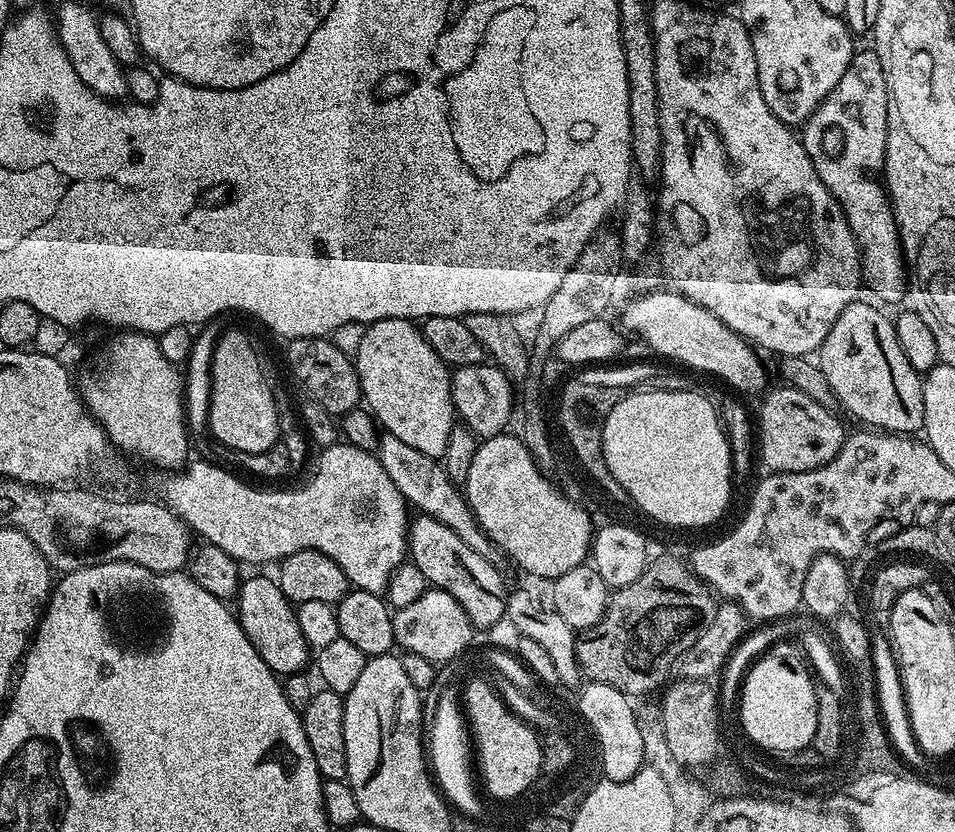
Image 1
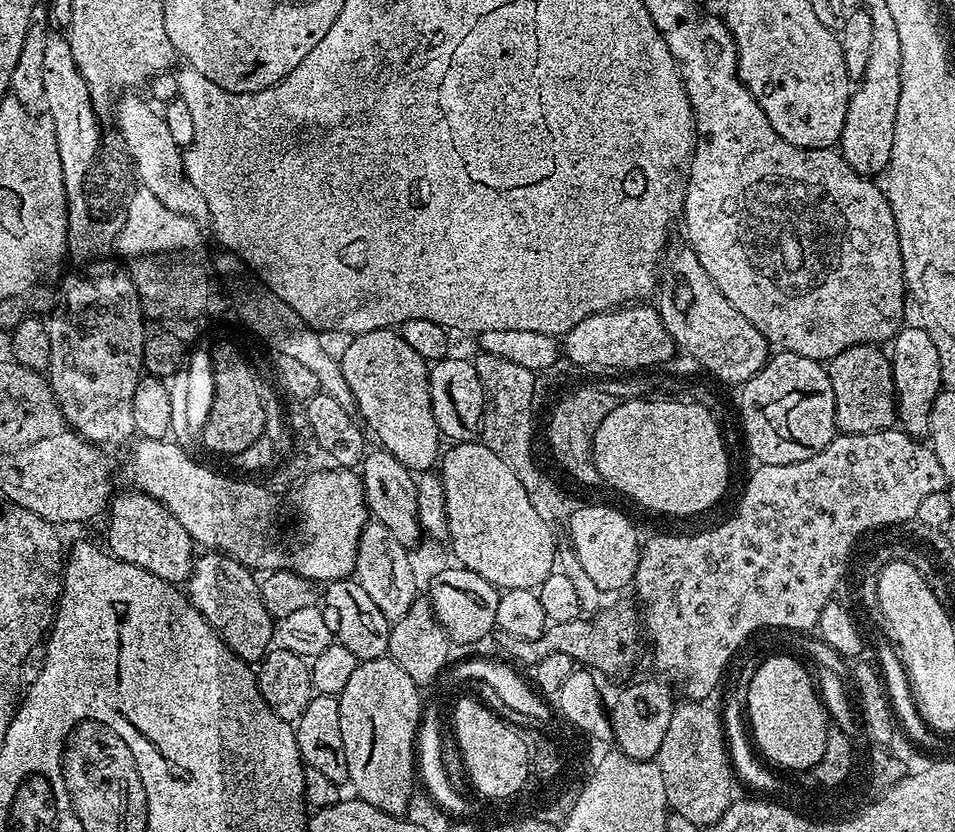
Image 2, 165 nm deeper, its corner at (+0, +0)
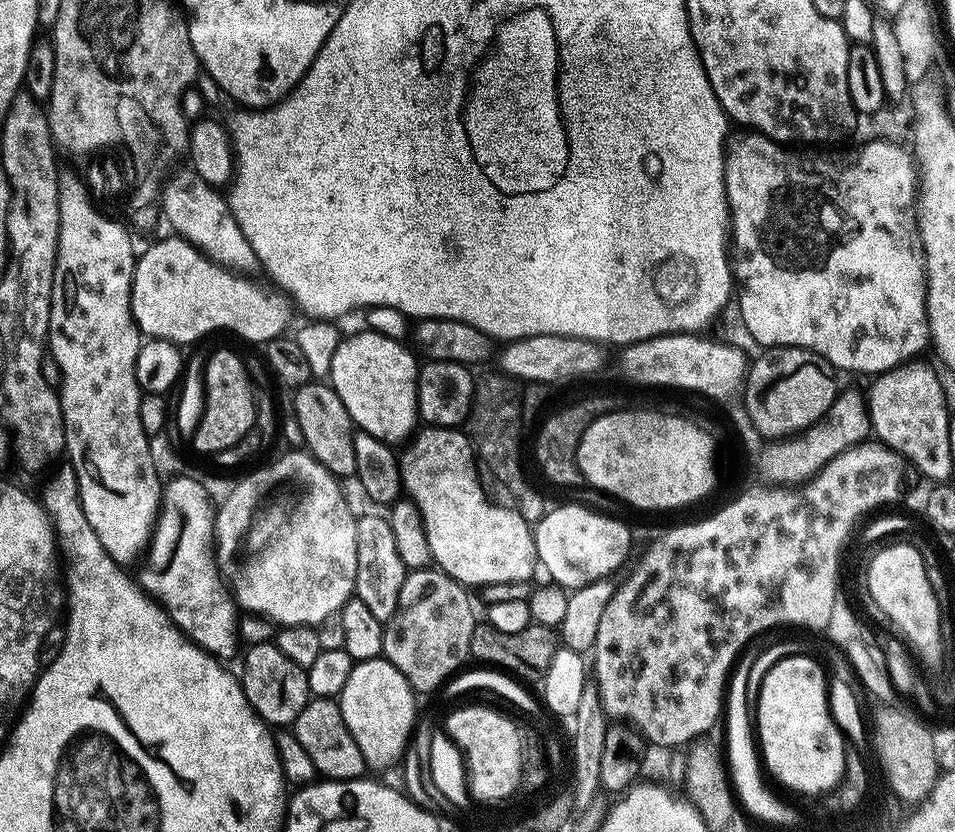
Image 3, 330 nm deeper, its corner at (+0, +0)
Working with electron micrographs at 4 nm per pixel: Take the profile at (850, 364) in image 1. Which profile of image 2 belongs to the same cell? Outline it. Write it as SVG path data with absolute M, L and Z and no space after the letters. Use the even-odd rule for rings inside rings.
M855 344L827 361L828 377L834 386L836 427L841 433L877 432L897 423L892 362L882 349L875 344Z

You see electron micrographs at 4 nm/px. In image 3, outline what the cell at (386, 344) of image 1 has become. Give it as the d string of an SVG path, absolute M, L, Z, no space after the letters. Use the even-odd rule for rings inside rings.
M371 330L363 331L356 332L353 336L345 335L338 350L334 350L330 383L338 398L342 398L342 406L346 406L353 425L359 431L396 446L399 445L399 440L407 441L418 424L418 356L411 347L407 348L407 343L386 338Z

